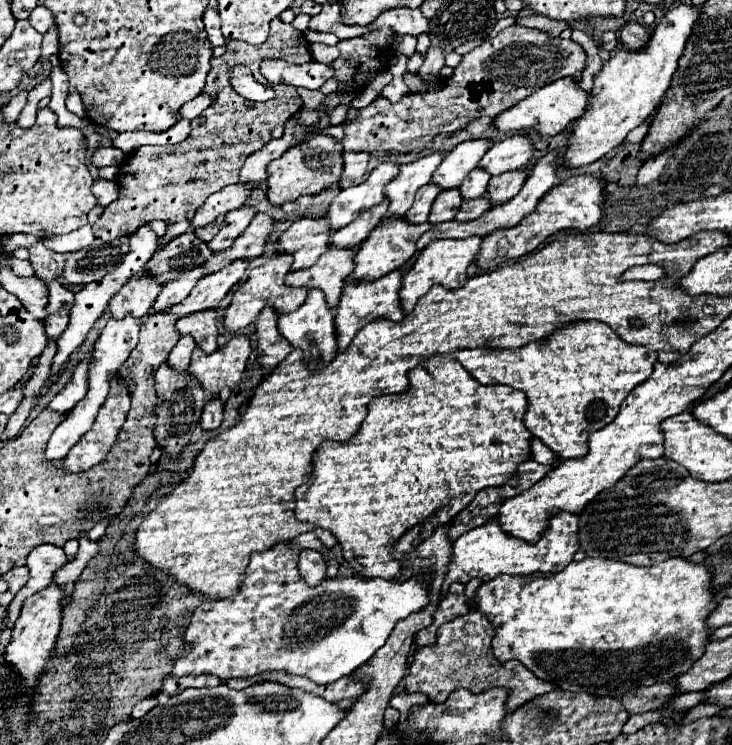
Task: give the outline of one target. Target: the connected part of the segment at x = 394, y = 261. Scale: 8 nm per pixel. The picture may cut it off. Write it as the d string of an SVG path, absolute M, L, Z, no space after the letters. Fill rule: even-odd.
M403 218L401 220L385 220L381 222L377 228L373 228L367 236L367 240L359 246L359 250L355 252L355 268L351 272L351 276L347 278L347 284L351 282L357 282L357 280L365 280L365 282L373 282L393 270L399 270L413 254L415 254L415 242L419 240L419 236L423 232L427 232L431 226L429 222L425 224L419 224L419 226L413 226L413 224L407 224Z

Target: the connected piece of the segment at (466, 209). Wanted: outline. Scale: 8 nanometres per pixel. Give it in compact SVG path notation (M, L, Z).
M481 196L481 198L475 198L475 200L465 200L459 208L459 212L455 214L455 220L457 222L469 222L469 220L477 220L483 216L483 212L489 210L489 198L487 196Z

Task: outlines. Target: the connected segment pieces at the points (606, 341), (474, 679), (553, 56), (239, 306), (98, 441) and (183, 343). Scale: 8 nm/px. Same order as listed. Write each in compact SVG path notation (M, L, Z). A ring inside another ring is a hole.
M571 322L551 334L547 342L531 342L517 350L457 350L457 362L481 384L507 384L523 390L529 400L525 426L563 460L587 454L589 434L615 420L621 402L649 374L657 354L623 342L603 322Z
M477 610L455 618L455 622L447 622L437 632L437 642L427 648L419 648L413 656L413 662L409 666L409 674L405 678L407 692L423 692L429 696L431 702L445 702L447 696L457 688L467 688L471 692L483 692L493 686L509 688L511 700L509 708L515 710L521 704L527 704L529 700L543 696L551 690L549 682L539 680L531 670L527 670L521 662L497 662L491 654L491 638L493 638L493 626L487 620L485 614L479 614Z
M523 26L505 28L495 38L485 40L481 46L465 54L453 70L453 76L443 82L439 94L409 92L395 104L383 96L377 96L367 108L359 110L359 114L345 124L345 138L341 140L343 150L369 154L407 154L423 150L437 134L453 134L483 116L493 118L545 84L565 76L581 80L585 62L585 50L573 40L551 38L541 30Z
M277 254L273 256L271 260L267 260L263 266L259 268L253 268L249 272L249 278L235 290L233 294L233 300L229 304L229 308L225 310L225 316L223 316L223 324L229 332L239 332L243 330L247 324L251 324L255 320L255 316L265 308L265 306L271 306L273 310L277 310L277 314L287 314L287 312L293 312L297 310L305 298L307 298L307 288L287 288L283 284L283 278L287 276L287 272L291 270L291 262L293 262L293 256L291 254Z
M111 378L111 392L103 408L99 410L99 416L93 424L93 428L71 448L71 452L65 456L63 464L65 470L87 470L95 464L99 464L111 444L115 442L125 418L129 412L129 394L127 388L119 382L119 378Z
M181 336L177 346L169 354L169 366L175 370L187 370L193 348L195 348L195 340L191 336Z

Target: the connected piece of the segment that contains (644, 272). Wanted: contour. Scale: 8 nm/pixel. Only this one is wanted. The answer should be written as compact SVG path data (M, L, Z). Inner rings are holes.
M645 264L645 266L633 266L629 268L623 278L627 280L649 280L649 282L657 282L663 278L663 268L657 264Z

